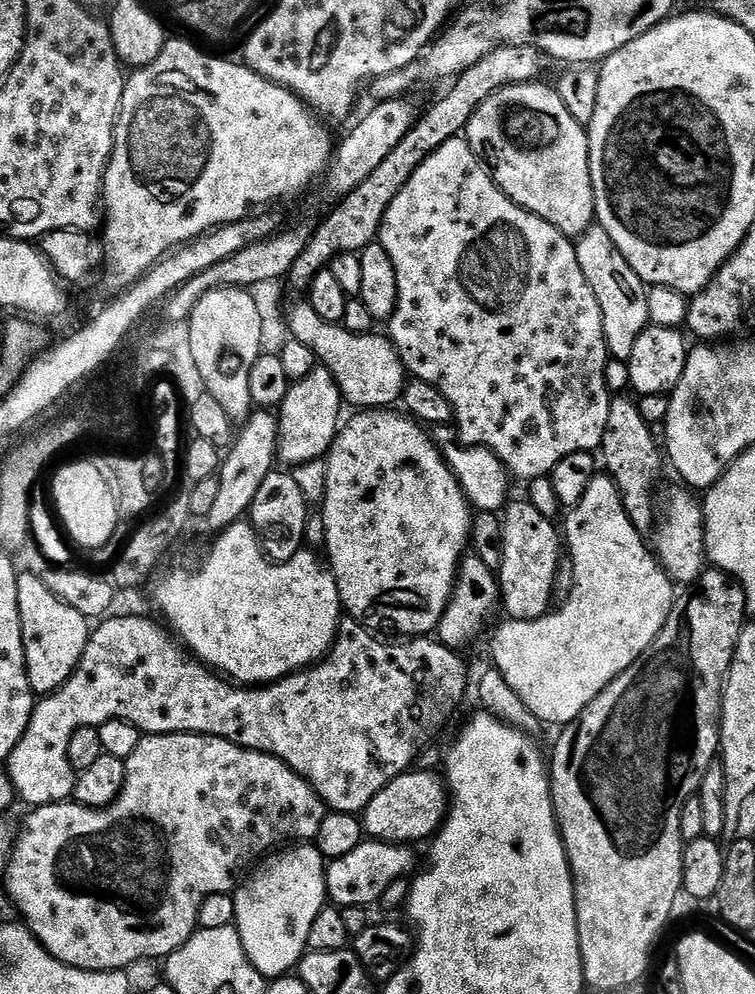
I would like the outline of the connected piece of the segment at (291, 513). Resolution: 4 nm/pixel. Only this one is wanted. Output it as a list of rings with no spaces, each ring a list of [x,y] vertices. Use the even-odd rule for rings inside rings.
[[[273,470],[261,483],[250,509],[250,523],[260,538],[264,555],[273,562],[293,560],[305,547],[304,535],[308,532],[310,501],[304,496],[302,486],[291,472]]]

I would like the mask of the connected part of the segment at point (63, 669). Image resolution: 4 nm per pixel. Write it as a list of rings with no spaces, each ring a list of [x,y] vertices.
[[[39,575],[20,576],[18,584],[20,594],[20,616],[24,619],[24,649],[28,655],[28,677],[32,682],[33,691],[38,694],[49,694],[61,688],[76,671],[83,658],[90,637],[89,617],[83,616],[78,610],[60,599]]]

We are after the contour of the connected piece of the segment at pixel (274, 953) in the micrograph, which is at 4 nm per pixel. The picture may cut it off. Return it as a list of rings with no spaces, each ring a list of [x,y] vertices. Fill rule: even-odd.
[[[292,846],[277,851],[237,887],[234,897],[237,906],[234,927],[254,967],[268,978],[291,973],[308,948],[314,918],[318,918],[329,899],[326,857],[316,846]]]

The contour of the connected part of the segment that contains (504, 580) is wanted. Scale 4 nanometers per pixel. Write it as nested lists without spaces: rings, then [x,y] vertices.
[[[527,499],[516,500],[503,509],[504,561],[498,573],[502,608],[513,620],[537,620],[547,616],[552,604],[552,587],[560,568],[562,536],[556,533],[555,523],[545,517]]]

